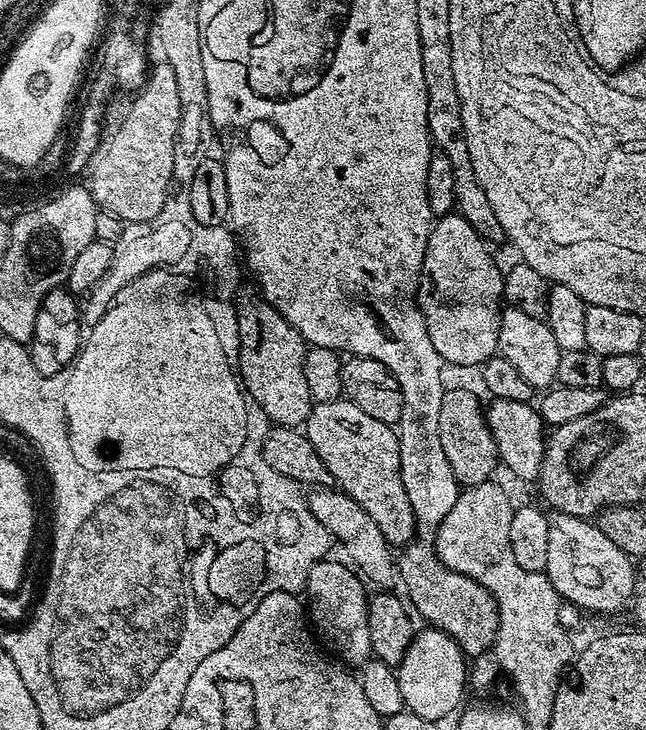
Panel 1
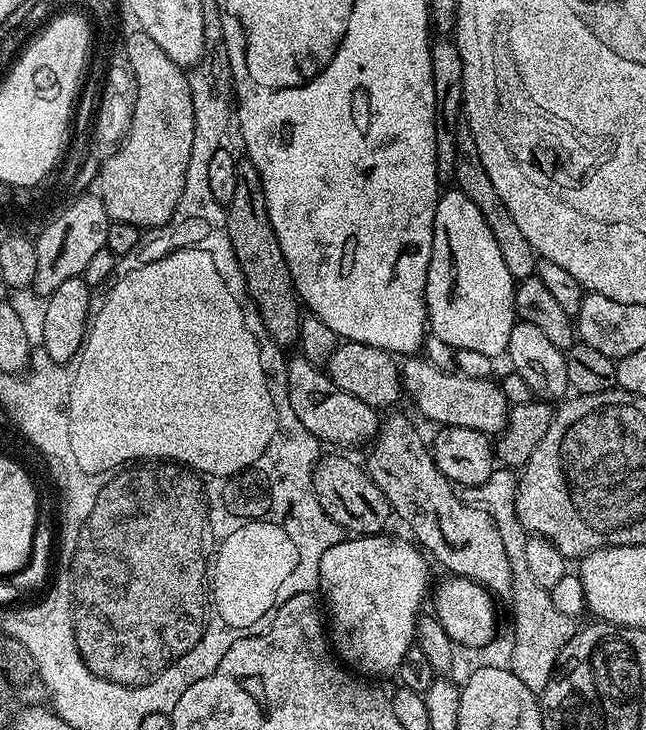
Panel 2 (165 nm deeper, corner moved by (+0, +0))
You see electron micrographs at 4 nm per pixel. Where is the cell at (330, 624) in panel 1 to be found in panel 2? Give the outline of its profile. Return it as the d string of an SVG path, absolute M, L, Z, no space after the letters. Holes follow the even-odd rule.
M388 534L357 535L355 538L339 540L320 559L319 591L324 592L322 604L326 609L326 628L330 633L331 647L353 673L364 678L399 673L400 663L414 646L416 625L422 616L420 607L423 604L425 607L430 592L429 561L415 543L405 540L391 540Z

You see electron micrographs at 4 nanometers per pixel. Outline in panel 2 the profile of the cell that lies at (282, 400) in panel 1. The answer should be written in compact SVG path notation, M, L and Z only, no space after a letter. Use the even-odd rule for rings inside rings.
M246 158L236 165L236 185L234 198L226 205L228 226L226 240L232 243L232 252L240 263L239 275L248 287L248 299L260 311L260 320L268 331L268 336L276 344L295 345L300 339L300 318L302 305L296 295L296 287L282 258L282 246L270 226L270 218L264 201L264 191L258 178L258 170Z

